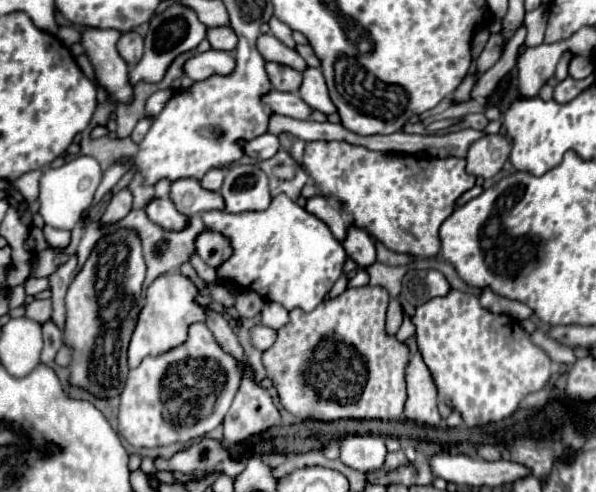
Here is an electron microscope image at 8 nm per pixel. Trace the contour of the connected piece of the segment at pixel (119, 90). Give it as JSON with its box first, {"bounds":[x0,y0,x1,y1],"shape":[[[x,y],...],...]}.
{"bounds":[82,29,132,101],"shape":[[[88,29],[82,35],[82,45],[96,69],[96,79],[110,93],[112,101],[130,101],[132,87],[128,83],[128,65],[116,51],[120,31]]]}

